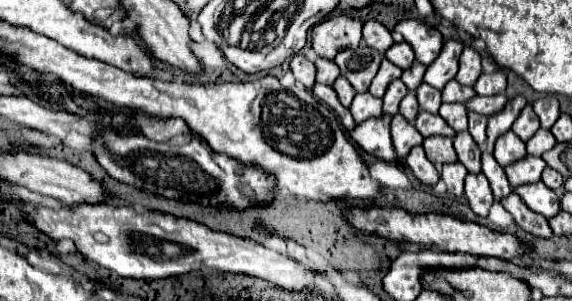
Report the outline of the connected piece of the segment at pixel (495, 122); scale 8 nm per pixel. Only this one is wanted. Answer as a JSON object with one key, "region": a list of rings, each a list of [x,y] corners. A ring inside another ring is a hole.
{"region":[[[516,96],[516,98],[508,100],[508,104],[504,106],[504,110],[500,110],[498,114],[494,114],[494,116],[488,118],[488,148],[486,148],[486,152],[494,150],[496,138],[512,128],[514,120],[518,118],[518,114],[520,114],[520,110],[524,106],[526,106],[526,98]]]}

